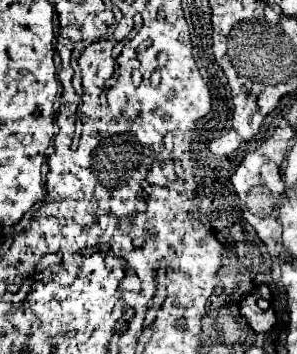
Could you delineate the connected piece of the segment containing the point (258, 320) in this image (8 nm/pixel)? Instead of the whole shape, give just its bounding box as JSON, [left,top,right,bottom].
[240,286,276,332]

